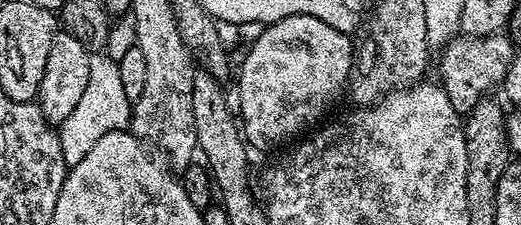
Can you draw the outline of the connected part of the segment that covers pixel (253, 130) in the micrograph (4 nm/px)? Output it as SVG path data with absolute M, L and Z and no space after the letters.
M289 16L266 25L264 34L260 34L260 38L256 38L256 42L245 49L242 73L236 81L240 94L240 106L237 109L240 113L240 132L251 149L278 148L289 140L297 141L323 119L321 116L337 102L338 95L341 92L343 95L347 87L356 51L355 41L350 39L347 33L311 16Z

